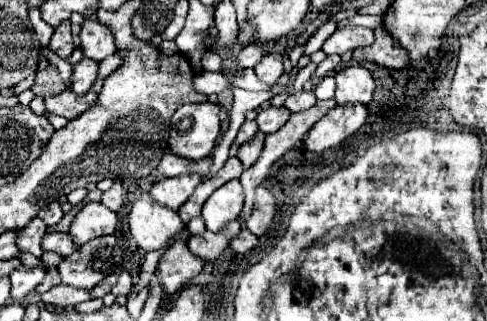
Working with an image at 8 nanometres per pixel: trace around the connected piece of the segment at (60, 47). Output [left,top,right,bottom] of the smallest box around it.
[48,21,74,59]

